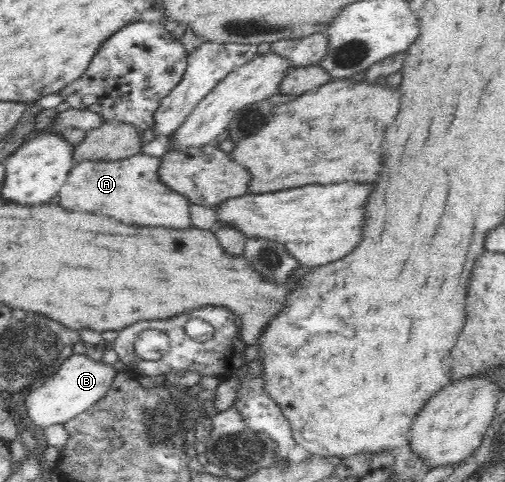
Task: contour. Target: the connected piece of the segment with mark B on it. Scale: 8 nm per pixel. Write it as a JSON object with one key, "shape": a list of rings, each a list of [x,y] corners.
{"shape":[[[87,355],[68,356],[52,377],[29,389],[24,400],[29,422],[34,426],[47,428],[53,424],[64,424],[90,409],[107,394],[112,380],[119,374],[113,365],[102,361],[93,361]]]}

